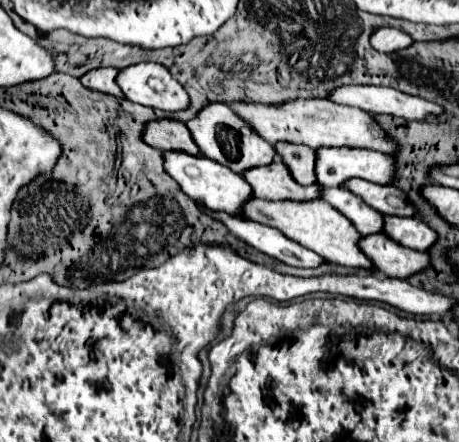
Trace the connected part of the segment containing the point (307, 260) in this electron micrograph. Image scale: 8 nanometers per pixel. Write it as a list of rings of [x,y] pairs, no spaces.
[[[195,201],[195,205],[209,217],[213,217],[215,221],[223,223],[235,237],[239,237],[241,241],[245,241],[247,245],[255,247],[257,251],[275,257],[287,265],[293,267],[317,267],[321,265],[325,259],[319,257],[317,253],[313,253],[311,249],[301,247],[299,243],[293,243],[291,239],[287,239],[281,231],[251,221],[251,219],[243,219],[239,215],[229,215],[223,211],[211,211],[207,209],[201,201]]]

